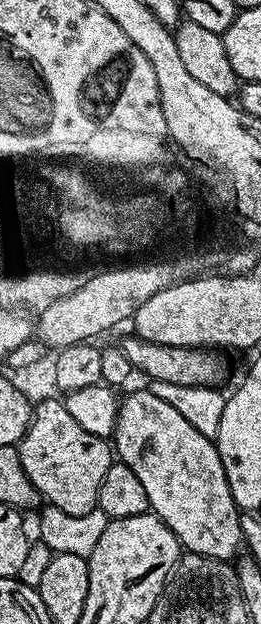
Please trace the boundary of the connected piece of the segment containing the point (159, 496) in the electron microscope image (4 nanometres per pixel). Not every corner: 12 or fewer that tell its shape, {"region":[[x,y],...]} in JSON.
{"region":[[142,391],[112,441],[183,550],[233,562],[218,446]]}

